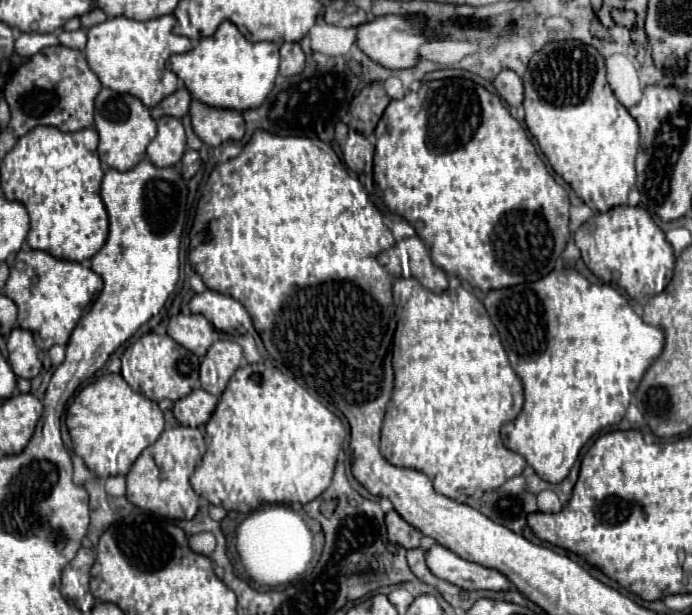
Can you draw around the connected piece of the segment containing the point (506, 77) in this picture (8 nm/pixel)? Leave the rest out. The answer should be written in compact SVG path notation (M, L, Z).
M510 69L500 71L498 77L494 79L494 87L508 105L518 107L522 103L522 79L514 71Z

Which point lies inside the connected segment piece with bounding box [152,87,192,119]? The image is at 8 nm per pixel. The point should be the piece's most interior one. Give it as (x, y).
(176, 105)

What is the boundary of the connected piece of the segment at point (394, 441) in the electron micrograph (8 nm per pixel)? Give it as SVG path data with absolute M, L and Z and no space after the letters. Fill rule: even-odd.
M398 278L393 284L393 299L396 307L397 327L394 333L392 347L392 367L394 370L394 387L392 397L388 403L385 415L384 425L382 425L382 443L380 443L380 451L382 455L398 467L410 467L410 469L418 469L422 473L426 473L432 483L434 489L440 495L446 495L450 499L458 499L460 495L472 495L474 491L492 491L498 489L504 481L508 481L510 477L516 477L522 473L522 469L526 467L526 459L510 449L504 447L502 439L500 439L500 427L506 421L512 421L514 417L518 417L518 413L522 411L522 403L524 403L524 395L522 395L522 383L518 379L518 375L512 371L506 351L502 347L500 335L496 331L496 327L492 325L486 307L474 297L474 293L470 293L464 287L458 289L446 289L442 293L432 293L428 289L424 289L414 278Z

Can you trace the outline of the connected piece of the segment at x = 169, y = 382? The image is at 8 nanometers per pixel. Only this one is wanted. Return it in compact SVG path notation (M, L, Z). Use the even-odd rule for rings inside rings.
M155 332L136 339L126 348L121 358L121 375L124 380L133 390L152 401L176 401L180 397L186 397L198 385L198 367L200 361L194 353L178 345L172 337L156 335Z

